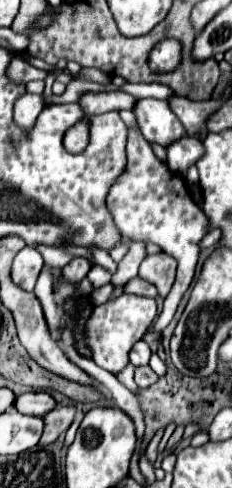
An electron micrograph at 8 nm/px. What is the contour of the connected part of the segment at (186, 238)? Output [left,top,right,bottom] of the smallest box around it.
[107,126,209,332]

